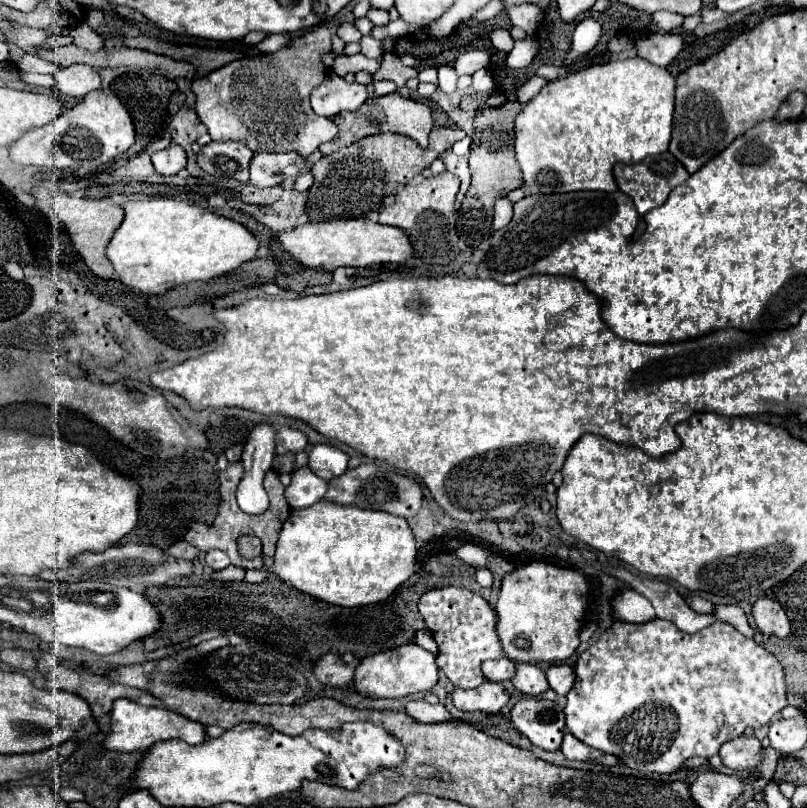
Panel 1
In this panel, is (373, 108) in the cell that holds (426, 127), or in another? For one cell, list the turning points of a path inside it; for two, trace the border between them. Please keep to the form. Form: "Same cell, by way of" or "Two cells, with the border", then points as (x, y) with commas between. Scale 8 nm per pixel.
Same cell, by way of (384, 103)

